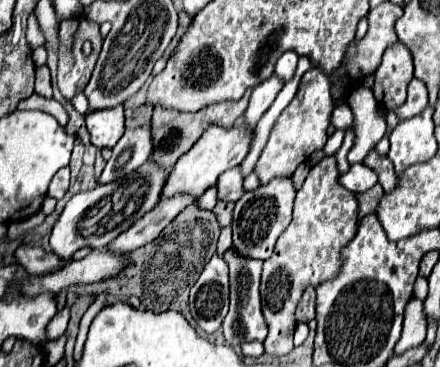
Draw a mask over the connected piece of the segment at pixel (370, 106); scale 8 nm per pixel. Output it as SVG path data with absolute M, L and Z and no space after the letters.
M358 86L350 92L348 104L356 116L356 140L348 152L348 162L364 162L368 152L382 140L386 134L386 118L380 114L380 106L374 100L374 94L366 86Z

